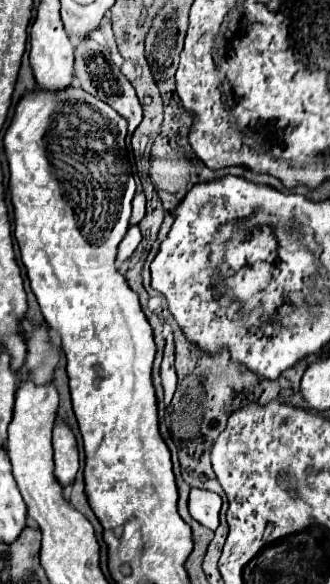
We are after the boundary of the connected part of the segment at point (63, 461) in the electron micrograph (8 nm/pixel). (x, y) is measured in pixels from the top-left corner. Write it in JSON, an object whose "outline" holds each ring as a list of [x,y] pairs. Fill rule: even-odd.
{"outline":[[[57,421],[55,429],[53,429],[53,451],[55,451],[57,481],[63,487],[71,485],[79,471],[79,455],[77,455],[75,435],[63,421]]]}

